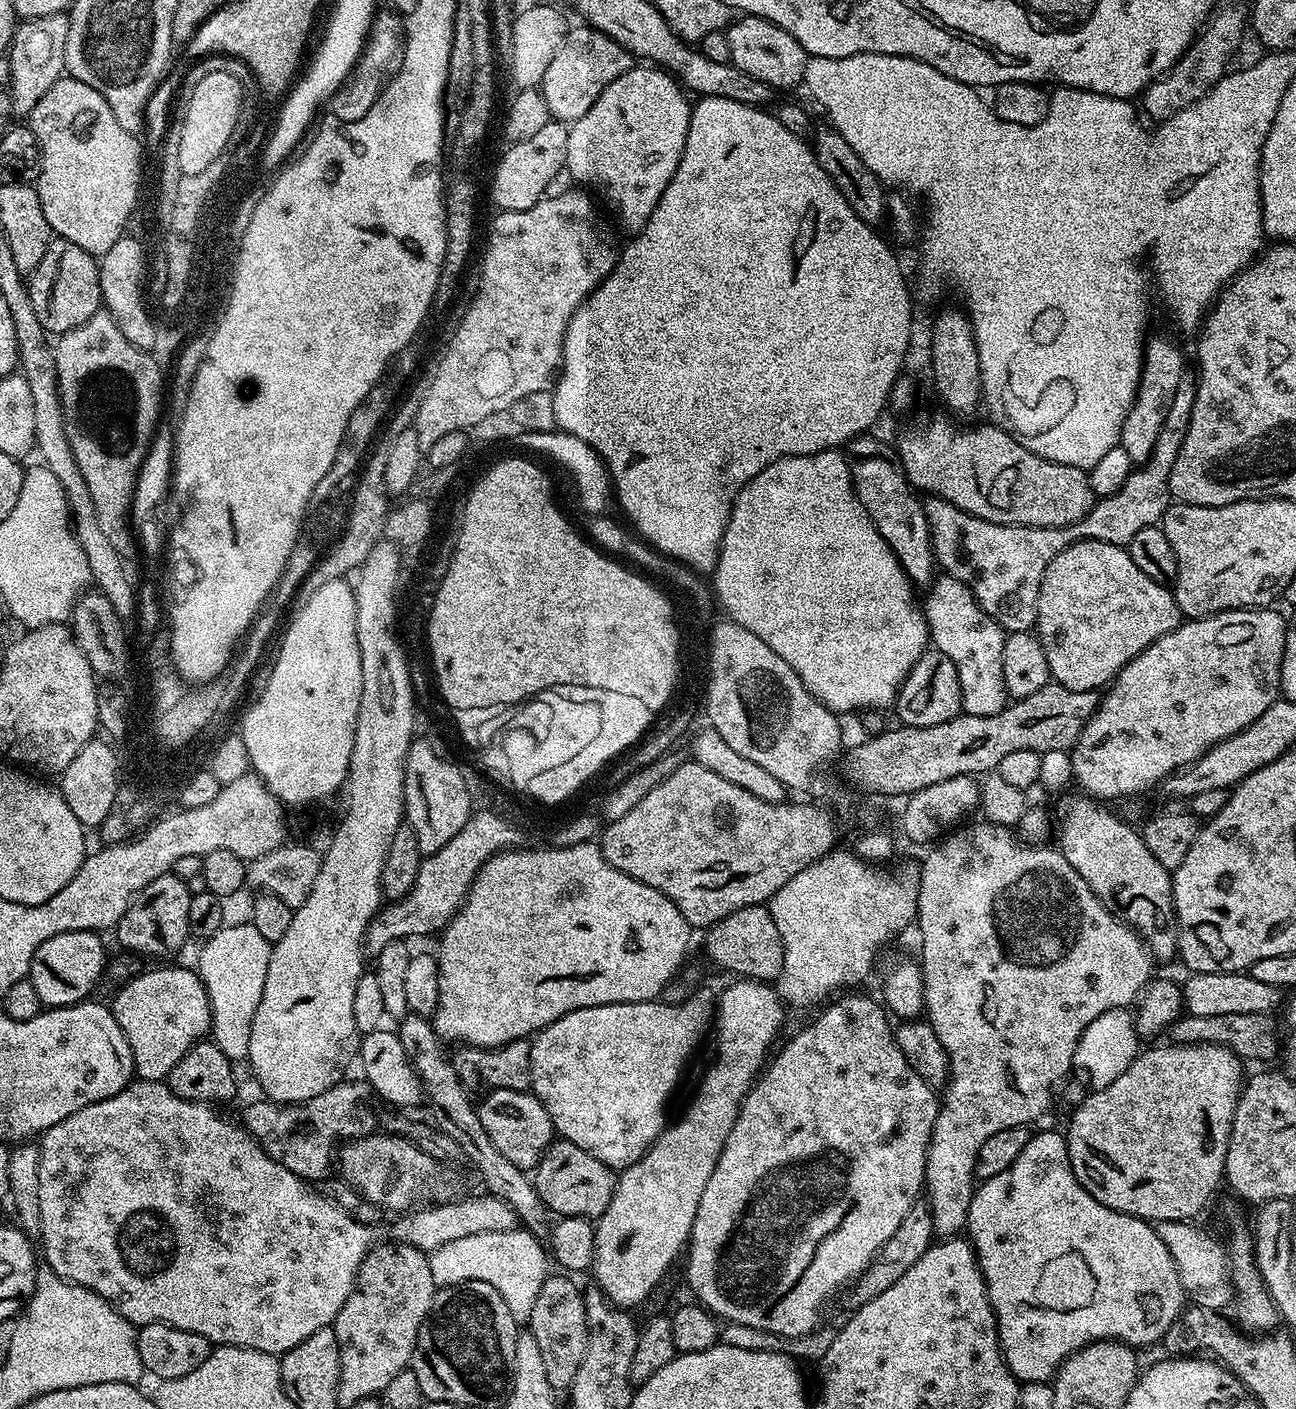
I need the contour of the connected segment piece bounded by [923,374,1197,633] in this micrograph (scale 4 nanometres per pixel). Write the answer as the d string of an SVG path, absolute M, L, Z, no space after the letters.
M1185 374L1182 382L1178 382L1178 391L1174 393L1174 403L1166 414L1166 422L1162 422L1162 434L1158 434L1158 442L1154 442L1154 450L1146 463L1139 465L1130 478L1118 490L1109 496L1101 496L1095 506L1090 510L1086 518L1082 518L1076 524L1065 528L1035 528L1025 524L995 524L986 522L950 502L946 502L940 496L932 496L923 501L924 512L928 515L928 525L932 535L932 551L936 553L937 565L947 575L958 578L974 594L974 598L994 618L1005 633L1032 632L1036 626L1038 614L1038 594L1042 586L1042 578L1046 574L1046 566L1059 552L1066 550L1077 540L1097 540L1098 542L1110 542L1127 546L1130 538L1138 534L1138 530L1146 530L1159 525L1164 518L1164 512L1168 505L1173 503L1170 490L1170 470L1174 470L1174 458L1178 458L1178 450L1182 450L1182 442L1188 433L1190 418L1194 410L1194 398L1196 397L1197 377Z

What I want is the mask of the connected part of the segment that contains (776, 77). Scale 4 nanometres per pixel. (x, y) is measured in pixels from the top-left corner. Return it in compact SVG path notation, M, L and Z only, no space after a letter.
M744 14L733 19L726 31L732 65L738 70L750 74L750 78L758 78L758 82L766 82L773 90L803 85L809 55L789 32L782 30L782 26L766 18Z

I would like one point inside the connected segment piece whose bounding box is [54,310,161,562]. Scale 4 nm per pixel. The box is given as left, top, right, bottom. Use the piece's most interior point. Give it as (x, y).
(110, 390)

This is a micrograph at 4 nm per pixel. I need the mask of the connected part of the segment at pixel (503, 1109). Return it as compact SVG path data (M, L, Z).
M494 1090L481 1100L484 1101L479 1101L478 1111L482 1125L498 1152L520 1169L536 1169L554 1139L552 1119L546 1106L542 1106L542 1102L531 1091Z

